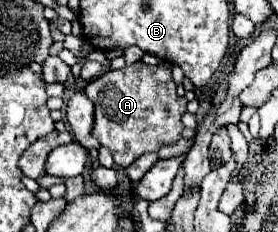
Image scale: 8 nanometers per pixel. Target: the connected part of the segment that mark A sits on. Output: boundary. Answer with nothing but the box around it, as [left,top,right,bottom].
[84,61,186,167]

